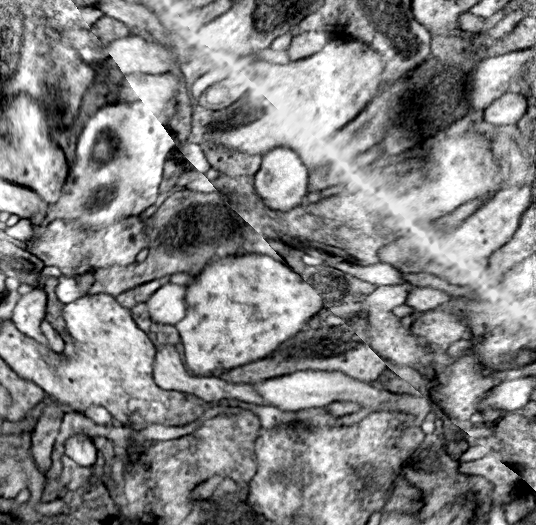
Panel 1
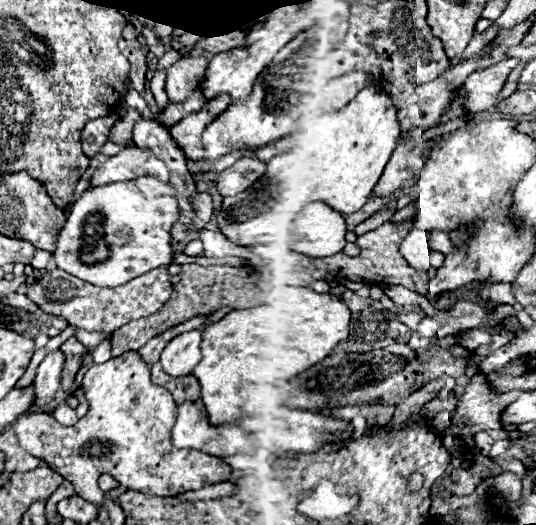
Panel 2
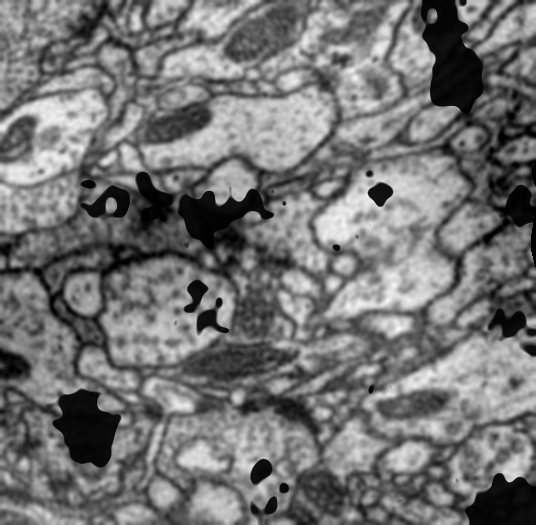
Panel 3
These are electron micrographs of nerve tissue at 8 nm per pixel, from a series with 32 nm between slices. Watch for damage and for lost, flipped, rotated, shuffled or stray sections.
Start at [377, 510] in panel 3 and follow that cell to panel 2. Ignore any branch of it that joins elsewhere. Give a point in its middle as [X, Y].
[515, 466]

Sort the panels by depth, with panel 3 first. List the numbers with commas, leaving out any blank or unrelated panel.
3, 2, 1

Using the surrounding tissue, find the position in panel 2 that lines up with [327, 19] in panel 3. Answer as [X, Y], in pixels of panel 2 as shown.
[371, 15]

